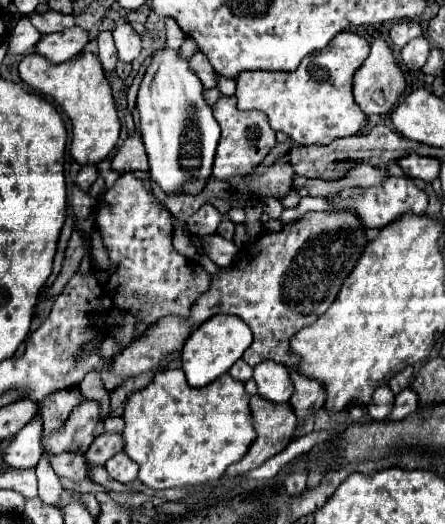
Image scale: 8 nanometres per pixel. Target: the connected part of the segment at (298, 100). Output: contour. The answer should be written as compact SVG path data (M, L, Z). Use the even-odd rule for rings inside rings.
M355 32L337 34L323 50L303 58L293 72L241 72L237 76L237 108L267 114L275 132L285 132L301 146L331 144L337 138L359 134L365 114L351 94L353 72L365 62L369 42Z

